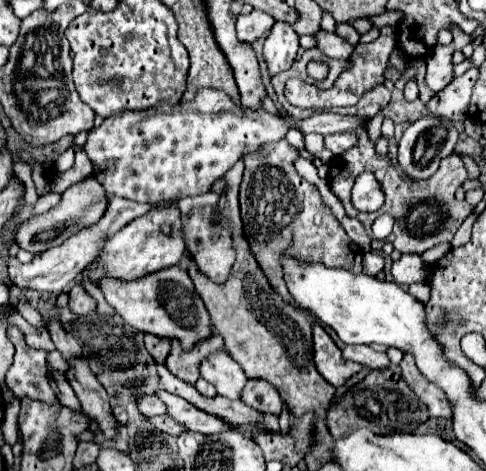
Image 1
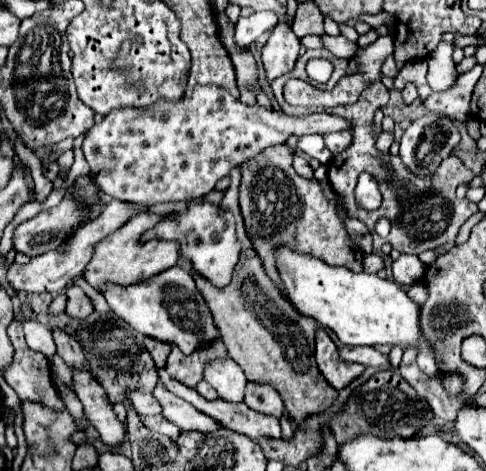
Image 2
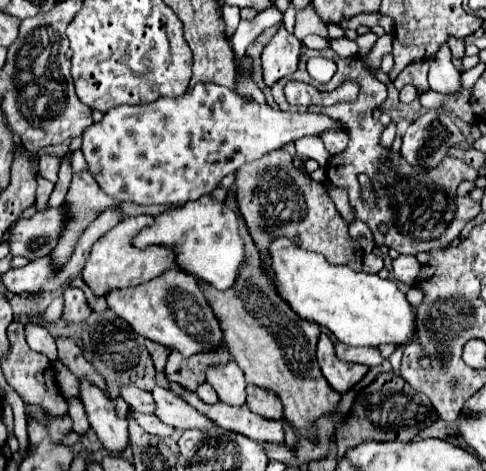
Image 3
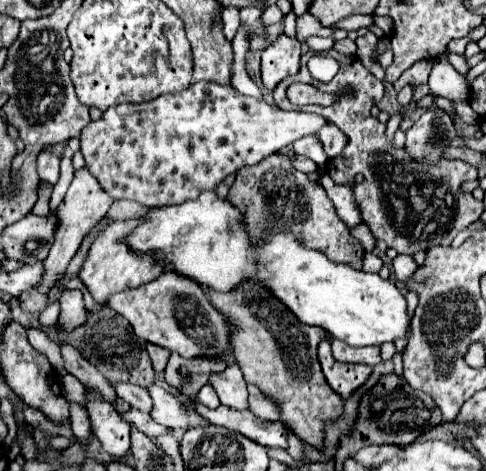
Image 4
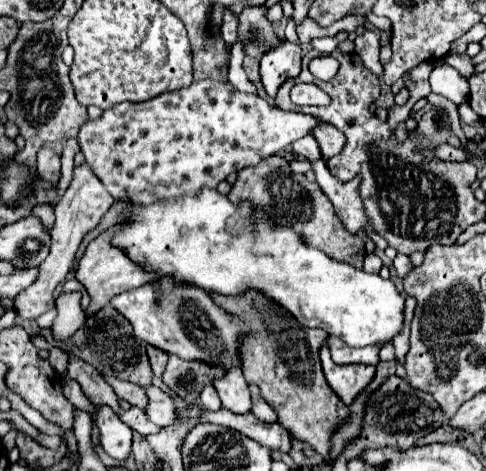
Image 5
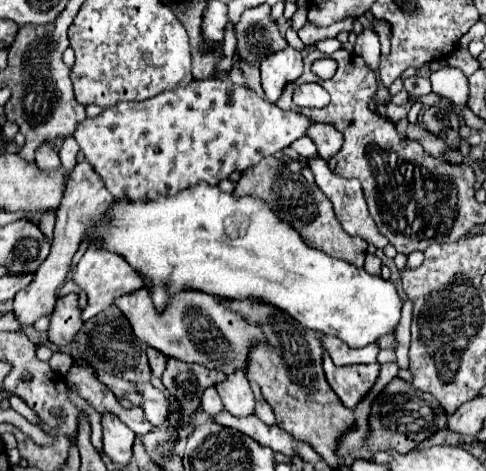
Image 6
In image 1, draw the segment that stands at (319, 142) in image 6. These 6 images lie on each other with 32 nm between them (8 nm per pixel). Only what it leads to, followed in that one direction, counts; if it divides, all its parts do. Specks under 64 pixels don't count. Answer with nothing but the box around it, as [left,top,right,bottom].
[324,132,356,154]

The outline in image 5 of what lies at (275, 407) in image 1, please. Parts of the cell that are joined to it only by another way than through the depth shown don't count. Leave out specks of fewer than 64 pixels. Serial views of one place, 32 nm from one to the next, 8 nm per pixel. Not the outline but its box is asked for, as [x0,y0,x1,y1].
[250,384,276,424]

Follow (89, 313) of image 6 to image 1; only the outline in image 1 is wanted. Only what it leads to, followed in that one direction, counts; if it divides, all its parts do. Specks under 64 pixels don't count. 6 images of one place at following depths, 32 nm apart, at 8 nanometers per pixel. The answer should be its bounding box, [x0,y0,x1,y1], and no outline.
[88,202,184,284]

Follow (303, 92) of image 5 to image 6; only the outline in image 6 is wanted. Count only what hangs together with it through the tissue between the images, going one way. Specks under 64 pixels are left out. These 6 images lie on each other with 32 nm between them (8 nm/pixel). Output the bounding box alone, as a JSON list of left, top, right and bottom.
[294,84,330,108]

